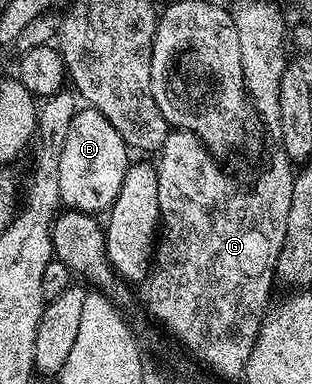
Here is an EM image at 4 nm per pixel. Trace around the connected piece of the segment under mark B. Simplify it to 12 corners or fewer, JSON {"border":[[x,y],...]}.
{"border":[[77,110],[58,161],[61,204],[107,212],[129,146],[102,113]]}

